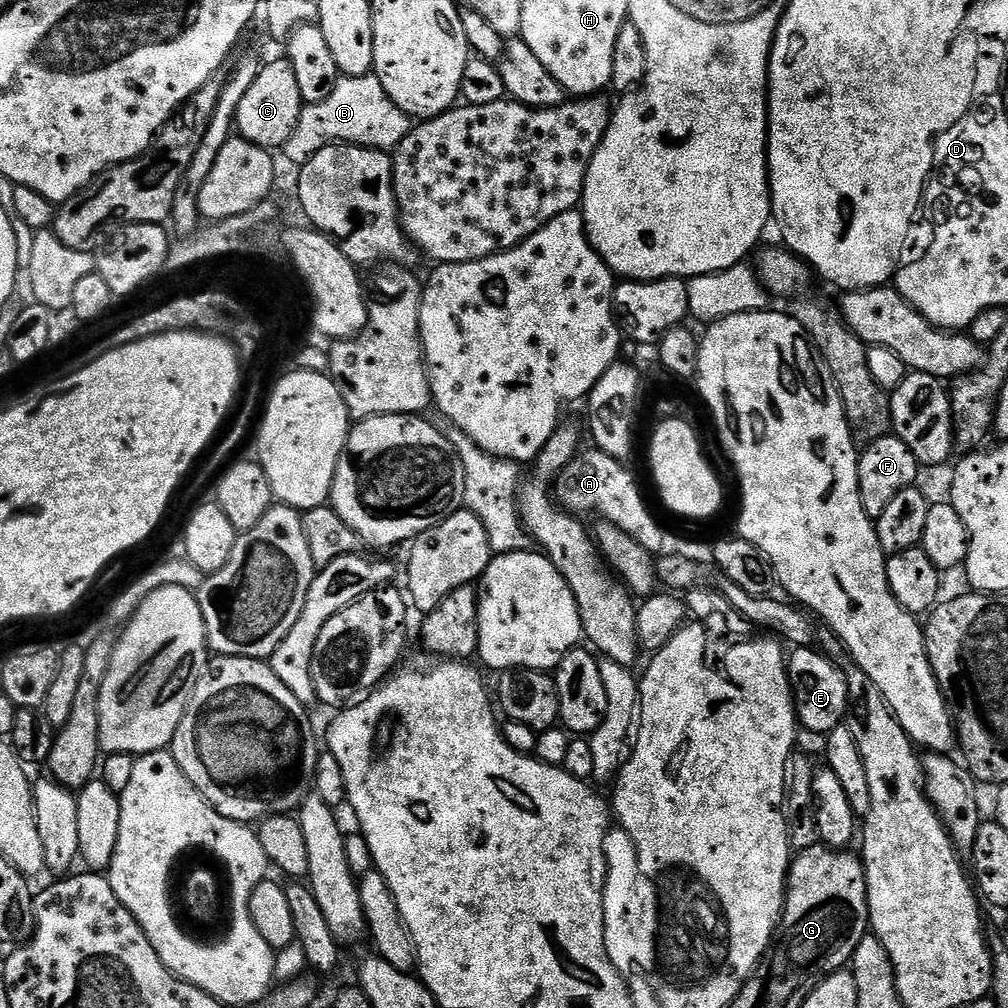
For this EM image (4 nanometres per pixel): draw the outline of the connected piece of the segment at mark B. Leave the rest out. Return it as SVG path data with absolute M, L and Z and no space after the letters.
M374 74L366 76L341 76L337 80L334 90L330 90L330 95L323 102L317 104L305 104L300 111L298 126L294 126L294 134L284 144L282 155L295 166L303 166L318 150L322 150L331 144L358 144L362 148L378 148L381 150L391 150L406 138L406 134L411 132L414 127L413 121L382 90L382 82Z

